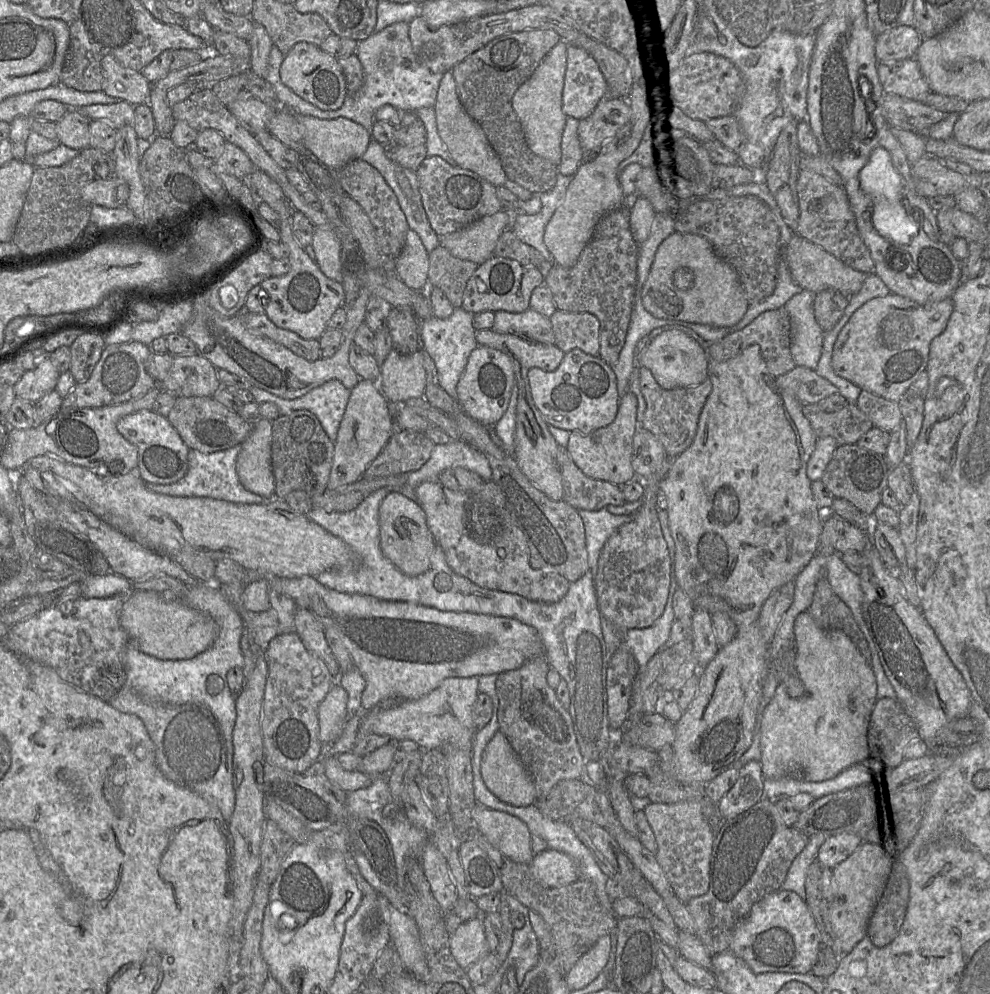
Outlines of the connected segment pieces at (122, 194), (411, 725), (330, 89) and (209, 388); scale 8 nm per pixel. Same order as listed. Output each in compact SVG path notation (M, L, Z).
M116 176L106 179L94 178L82 188L81 195L90 205L116 208L126 204L129 186L123 179Z
M478 676L451 677L443 680L438 687L416 700L402 700L391 707L376 706L360 712L359 727L390 739L410 739L423 750L449 746L470 747L477 732L472 711L478 694Z
M308 42L296 43L284 56L279 69L281 82L306 102L322 110L335 110L342 106L347 91L338 60Z
M199 353L192 356L174 356L167 376L158 385L176 398L212 397L220 387L216 369Z

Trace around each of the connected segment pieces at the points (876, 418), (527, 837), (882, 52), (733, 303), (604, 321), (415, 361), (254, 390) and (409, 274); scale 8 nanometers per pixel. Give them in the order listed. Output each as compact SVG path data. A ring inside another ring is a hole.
M867 390L861 393L855 402L873 423L873 426L891 432L903 422L899 403L873 394Z
M476 802L471 812L473 826L511 861L529 864L533 853L531 850L531 833L528 827L517 817L506 812L488 808Z
M897 25L875 37L874 52L878 61L915 58L923 39L914 26Z
M674 232L658 247L644 282L641 300L654 317L731 327L745 315L750 304L738 273L720 258L704 237Z
M624 197L624 205L604 214L599 219L599 221L594 227L590 241L582 250L577 262L572 267L562 267L553 263L553 265L551 266L550 270L548 271L547 275L544 278L544 283L549 288L552 294L554 303L556 305L556 309L567 311L567 312L573 312L573 313L591 313L597 317L600 324L600 327L599 327L600 348L599 348L598 356L602 358L609 365L614 365L616 360L618 359L619 353L625 343L628 327L631 321L631 315L632 315L632 310L634 305L635 289L636 289L636 283L637 283L638 251L639 251L639 245L636 243L630 229L630 209L625 205L625 197Z
M394 348L380 365L378 384L391 405L401 405L411 398L423 397L426 383L423 350L408 355Z
M330 380L302 397L292 400L280 398L254 386L248 390L253 395L254 402L258 404L272 402L281 415L301 409L312 412L333 443L337 439L339 426L351 394L351 390L338 380Z
M408 230L404 247L393 260L393 271L407 287L423 291L428 287L428 269L428 252L418 234Z

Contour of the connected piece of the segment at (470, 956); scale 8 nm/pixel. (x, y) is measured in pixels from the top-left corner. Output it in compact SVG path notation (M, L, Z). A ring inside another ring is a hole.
M479 917L462 923L450 936L450 952L464 970L489 952L483 923Z

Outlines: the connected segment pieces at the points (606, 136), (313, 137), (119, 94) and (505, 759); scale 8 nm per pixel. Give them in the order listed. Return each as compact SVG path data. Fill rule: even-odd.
M626 99L600 100L594 111L579 120L578 139L583 153L596 153L628 121L630 106Z
M295 115L301 127L303 143L317 158L333 169L339 170L350 161L360 158L365 152L370 132L362 125L345 117L335 119L320 119L307 115Z
M112 55L101 60L101 91L133 106L148 102L152 84L139 71L126 69Z
M498 730L483 751L481 775L487 788L503 802L513 806L528 806L536 801L532 776L505 735Z

